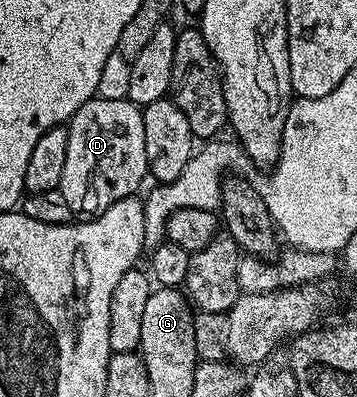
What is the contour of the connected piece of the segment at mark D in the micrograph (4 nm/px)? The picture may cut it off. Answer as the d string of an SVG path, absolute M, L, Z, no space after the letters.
M96 96L79 111L75 111L73 118L67 122L67 159L63 163L63 179L61 180L61 194L67 199L67 207L71 207L74 218L88 219L103 215L107 207L119 203L119 199L134 196L144 181L147 181L149 168L147 167L147 143L143 135L143 115L141 109L132 101L126 99L103 99Z

